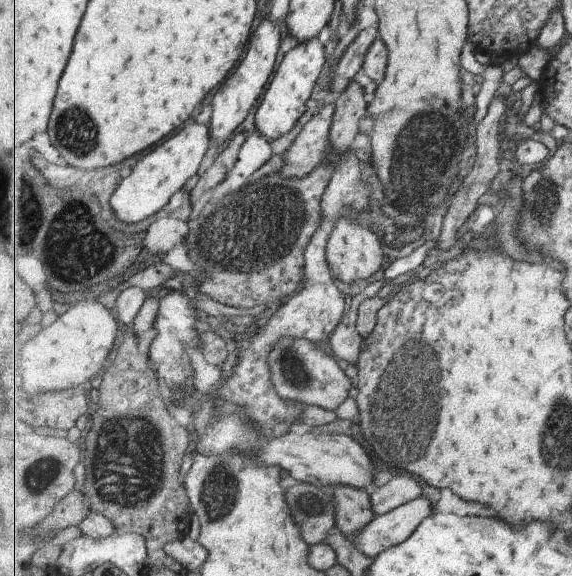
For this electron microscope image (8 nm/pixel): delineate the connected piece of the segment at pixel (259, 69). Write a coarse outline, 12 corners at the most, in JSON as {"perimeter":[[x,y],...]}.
{"perimeter":[[267,17],[211,101],[213,139],[247,121],[280,61],[284,30]]}

